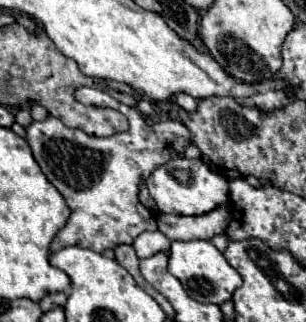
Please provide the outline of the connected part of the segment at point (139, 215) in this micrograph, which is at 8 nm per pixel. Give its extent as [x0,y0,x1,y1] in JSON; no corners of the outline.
[27,87,191,252]

